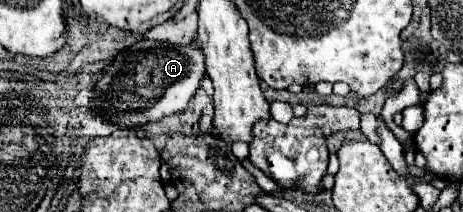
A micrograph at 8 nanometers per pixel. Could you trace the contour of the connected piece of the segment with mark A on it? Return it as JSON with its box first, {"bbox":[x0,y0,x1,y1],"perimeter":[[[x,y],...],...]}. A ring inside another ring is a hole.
{"bbox":[93,40,205,128],"perimeter":[[[143,40],[129,50],[117,54],[95,80],[93,110],[97,116],[123,128],[141,126],[149,120],[161,120],[187,108],[201,78],[205,76],[203,52],[197,44],[175,46]]]}

